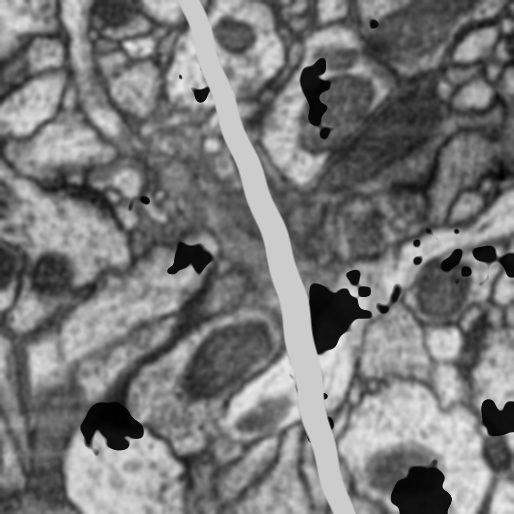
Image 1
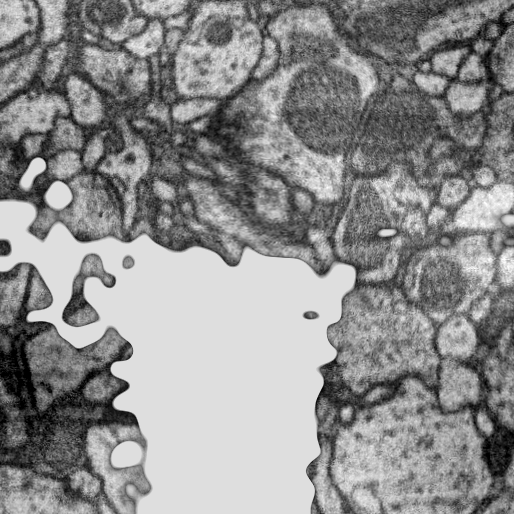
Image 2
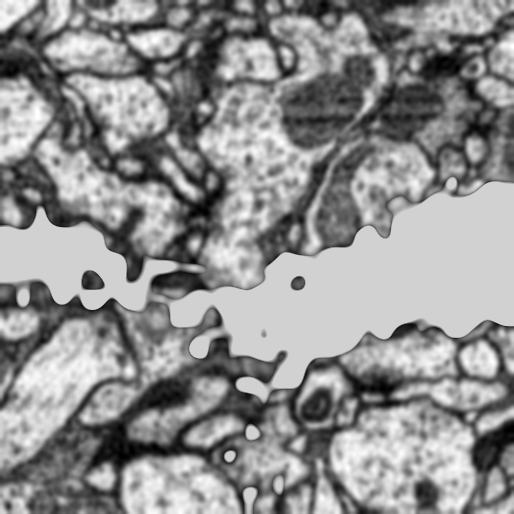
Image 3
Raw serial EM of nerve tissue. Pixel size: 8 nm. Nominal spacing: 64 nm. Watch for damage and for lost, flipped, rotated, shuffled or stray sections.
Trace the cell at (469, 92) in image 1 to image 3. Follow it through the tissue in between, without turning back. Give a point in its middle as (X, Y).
(500, 96)

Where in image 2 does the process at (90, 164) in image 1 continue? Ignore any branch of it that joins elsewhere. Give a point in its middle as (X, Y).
(68, 136)

